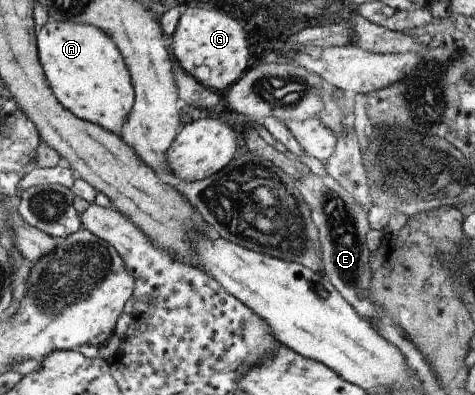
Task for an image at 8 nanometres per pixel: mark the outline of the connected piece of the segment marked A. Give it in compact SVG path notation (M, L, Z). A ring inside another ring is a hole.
M50 19L38 32L38 56L54 97L74 116L98 124L108 132L114 132L117 127L123 127L126 124L130 112L133 111L136 94L125 58L122 57L121 50L108 33L83 23L58 22Z

